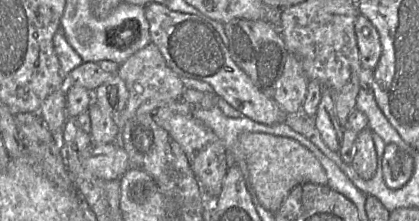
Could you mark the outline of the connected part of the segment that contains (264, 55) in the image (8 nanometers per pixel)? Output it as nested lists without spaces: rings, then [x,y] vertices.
[[[233,19],[224,23],[223,28],[228,38],[228,50],[233,61],[262,94],[268,98],[274,98],[288,55],[278,30],[265,20],[246,19]]]

